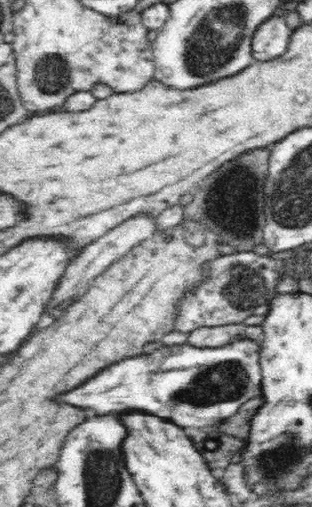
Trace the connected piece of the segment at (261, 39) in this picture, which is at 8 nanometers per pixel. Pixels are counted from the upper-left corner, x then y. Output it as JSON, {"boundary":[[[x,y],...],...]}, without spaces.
{"boundary":[[[270,17],[255,32],[254,42],[252,43],[254,58],[260,62],[266,62],[285,55],[289,49],[293,32],[287,26],[285,18]]]}

